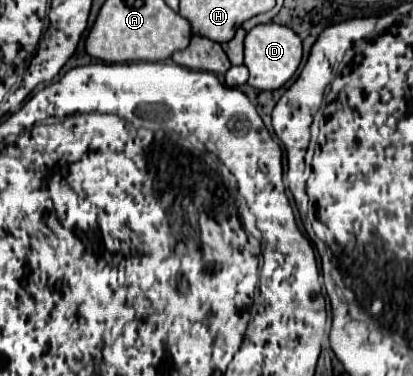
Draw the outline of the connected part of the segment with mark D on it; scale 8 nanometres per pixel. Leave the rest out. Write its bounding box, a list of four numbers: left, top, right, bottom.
[244,23,302,89]

